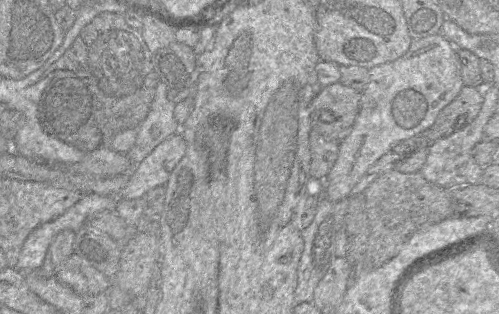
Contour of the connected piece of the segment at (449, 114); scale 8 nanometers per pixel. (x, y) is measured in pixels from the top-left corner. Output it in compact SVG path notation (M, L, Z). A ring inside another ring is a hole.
M464 85L457 97L439 112L433 125L419 135L434 142L460 130L478 115L482 103L483 89Z

